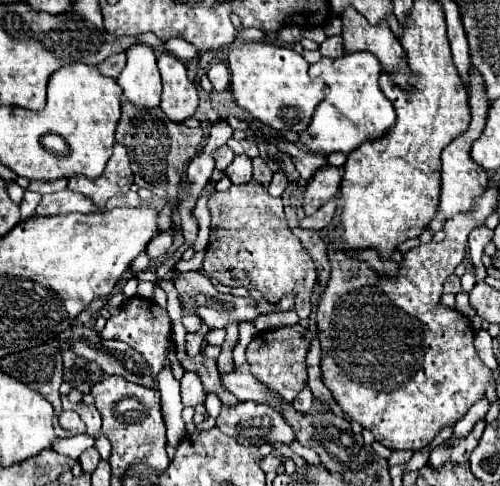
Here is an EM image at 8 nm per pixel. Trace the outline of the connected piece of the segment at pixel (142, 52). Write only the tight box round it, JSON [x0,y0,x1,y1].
[117,46,161,108]

